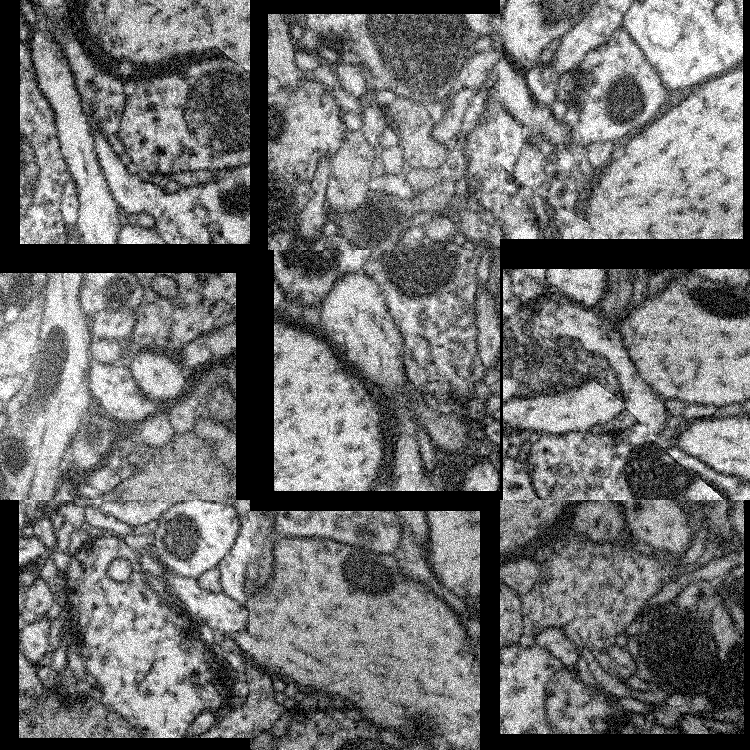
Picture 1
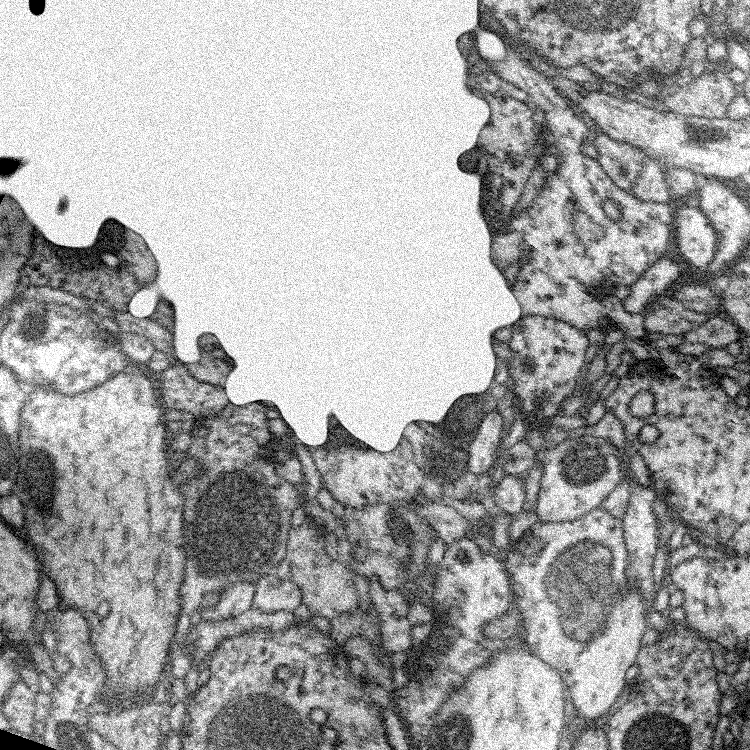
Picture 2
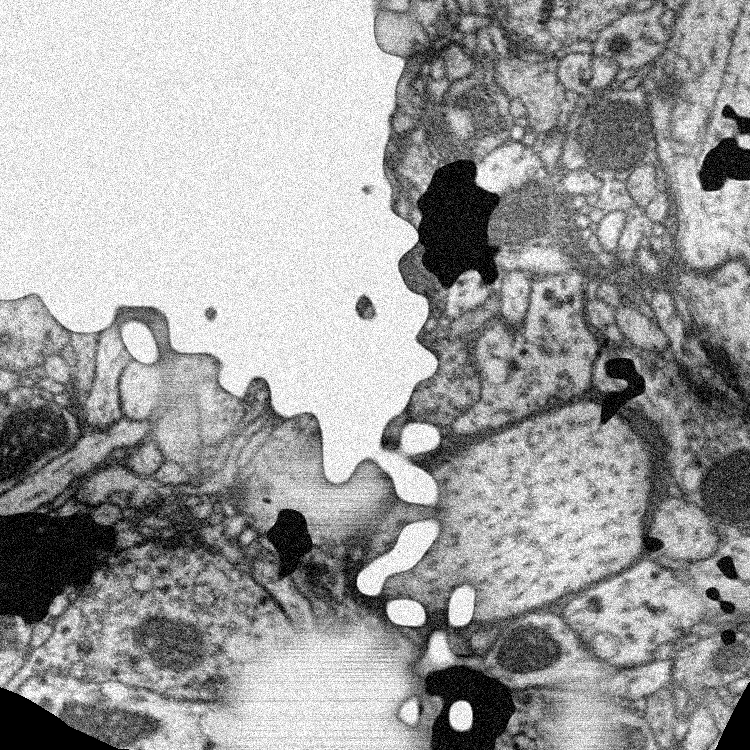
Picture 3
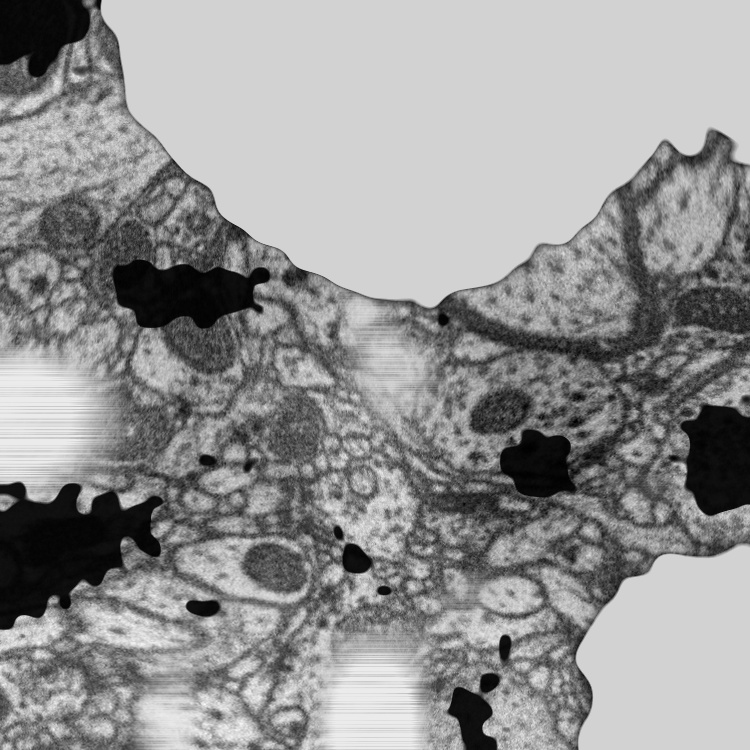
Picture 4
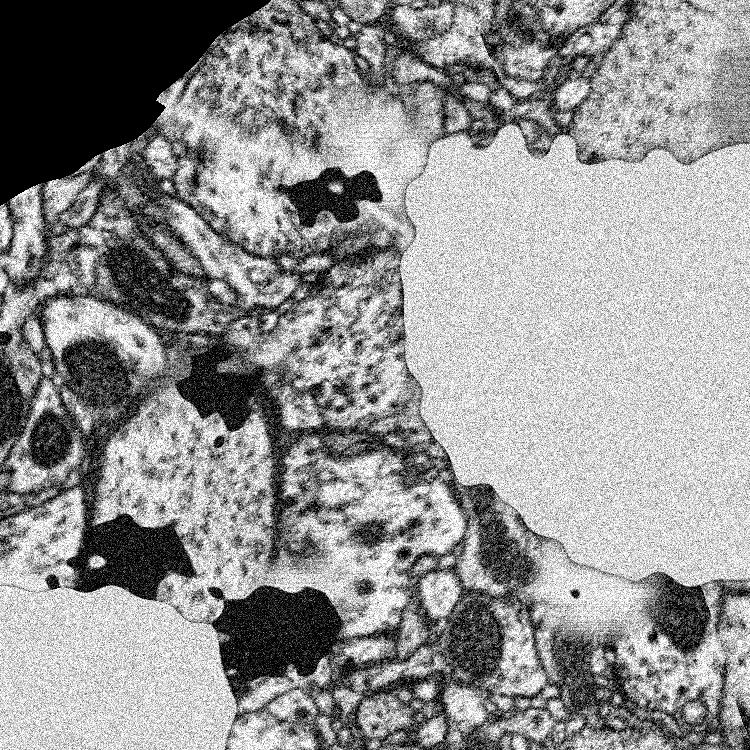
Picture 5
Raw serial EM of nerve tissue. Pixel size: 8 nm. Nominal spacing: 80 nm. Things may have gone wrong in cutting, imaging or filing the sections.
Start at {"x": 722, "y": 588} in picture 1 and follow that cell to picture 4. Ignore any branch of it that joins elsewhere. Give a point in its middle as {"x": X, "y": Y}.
{"x": 192, "y": 348}

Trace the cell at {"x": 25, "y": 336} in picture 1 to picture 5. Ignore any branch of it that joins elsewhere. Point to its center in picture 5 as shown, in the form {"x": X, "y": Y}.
{"x": 423, "y": 101}

